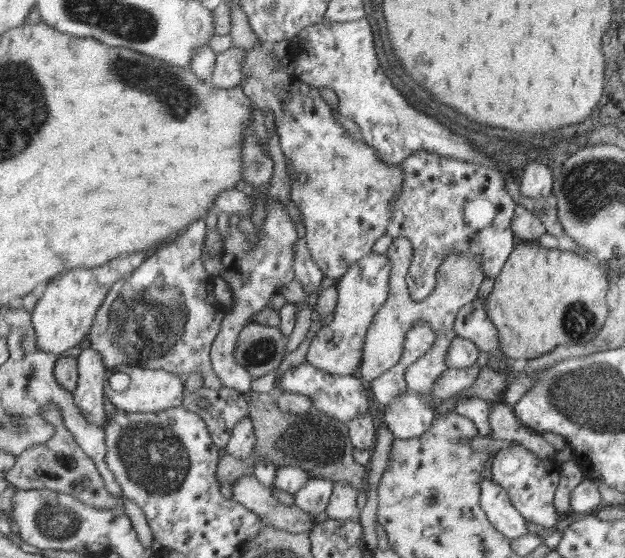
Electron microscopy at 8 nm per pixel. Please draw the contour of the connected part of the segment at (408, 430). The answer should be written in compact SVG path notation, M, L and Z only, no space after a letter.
M408 389L382 407L382 417L395 438L420 437L435 420L435 409L417 392Z

